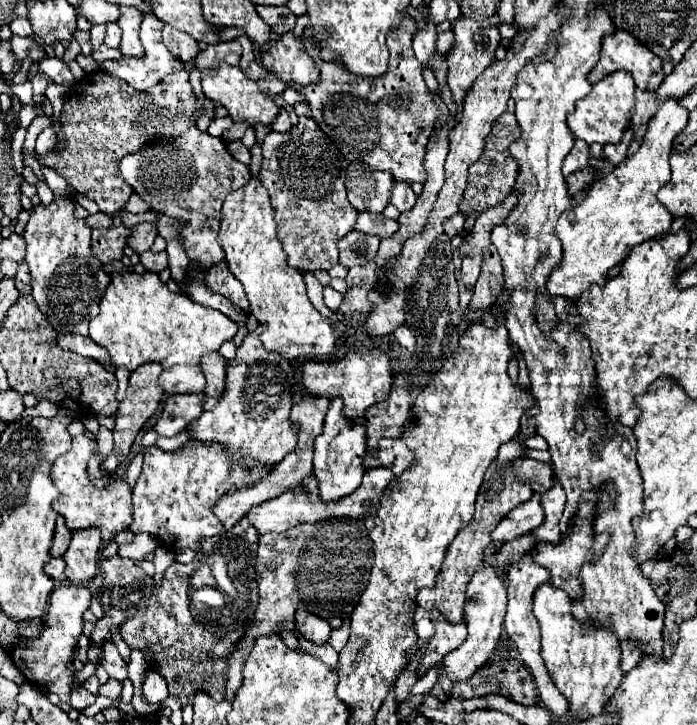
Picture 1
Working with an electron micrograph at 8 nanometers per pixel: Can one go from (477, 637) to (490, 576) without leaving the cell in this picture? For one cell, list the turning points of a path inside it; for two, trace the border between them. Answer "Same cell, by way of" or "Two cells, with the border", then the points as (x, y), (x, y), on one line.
Same cell, by way of (489, 607)

